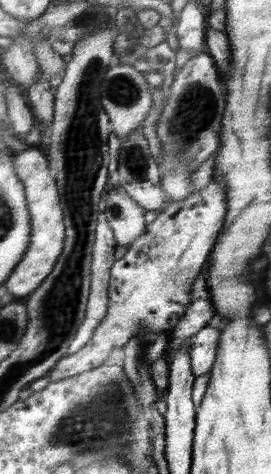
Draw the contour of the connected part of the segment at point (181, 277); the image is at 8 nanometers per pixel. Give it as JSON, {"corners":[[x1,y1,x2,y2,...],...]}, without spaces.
{"corners":[[211,177,209,183,201,191,192,192,185,200,168,201,166,207,148,224,147,232,132,242,130,251,116,261,112,270,110,284,110,309,107,318,99,326,91,342,76,355,67,355,60,364,50,372,50,382,61,382,63,379,89,372,105,364,105,360,115,352,115,348,123,348,129,340,136,336,137,329,149,329,157,333,173,330,190,304,192,285,202,270,203,264,210,256,214,245,219,240,228,214,228,190,223,181]]}

